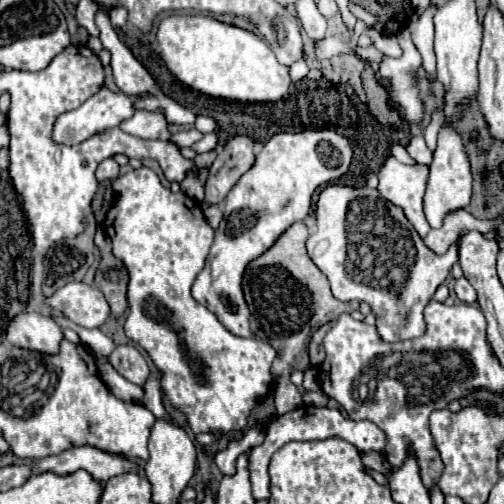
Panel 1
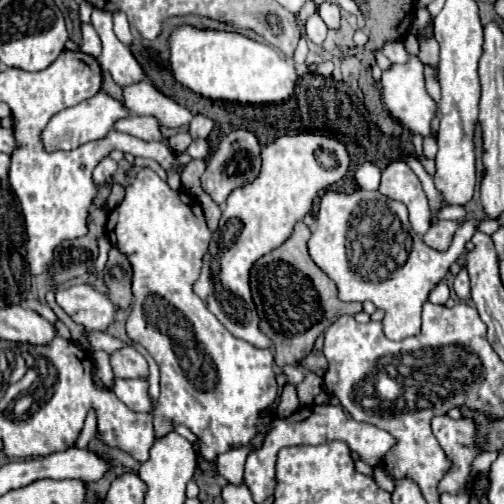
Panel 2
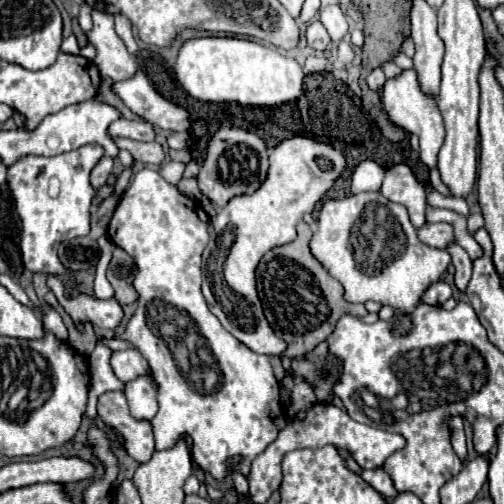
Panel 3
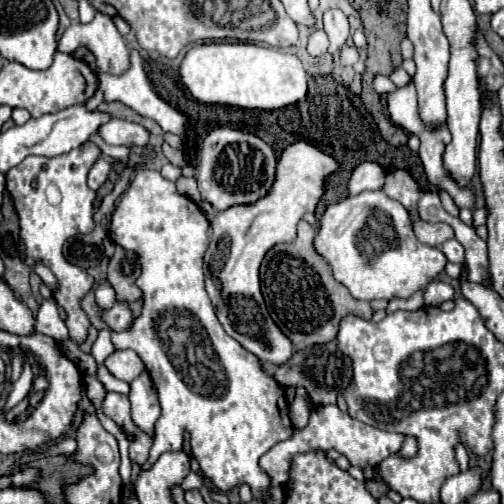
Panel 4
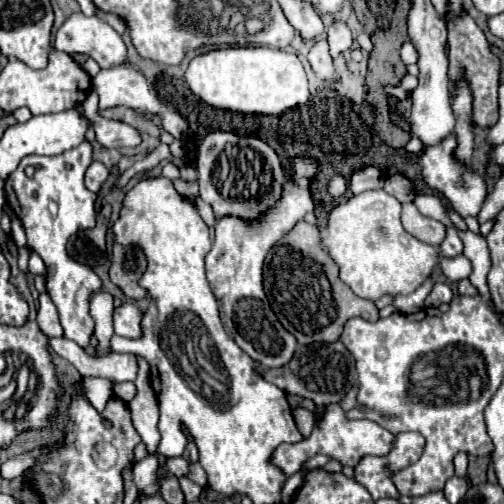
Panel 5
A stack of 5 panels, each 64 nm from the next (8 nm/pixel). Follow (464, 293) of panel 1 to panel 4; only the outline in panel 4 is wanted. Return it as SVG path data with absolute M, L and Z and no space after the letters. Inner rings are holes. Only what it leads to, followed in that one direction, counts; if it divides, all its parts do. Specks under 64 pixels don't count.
M456 238L446 240L440 250L442 250L444 256L448 258L448 262L458 262L458 264L464 264L464 262L466 262L466 260L464 260L464 248L462 248L462 244L460 244Z

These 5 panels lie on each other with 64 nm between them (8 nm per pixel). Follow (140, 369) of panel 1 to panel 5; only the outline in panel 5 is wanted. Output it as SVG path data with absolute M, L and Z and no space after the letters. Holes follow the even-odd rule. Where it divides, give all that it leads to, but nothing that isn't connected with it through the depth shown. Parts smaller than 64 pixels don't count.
M48 338L48 342L50 342L50 348L58 356L66 358L84 378L100 376L110 382L136 380L138 362L134 354L110 352L106 356L90 356L76 342L70 342L66 338Z

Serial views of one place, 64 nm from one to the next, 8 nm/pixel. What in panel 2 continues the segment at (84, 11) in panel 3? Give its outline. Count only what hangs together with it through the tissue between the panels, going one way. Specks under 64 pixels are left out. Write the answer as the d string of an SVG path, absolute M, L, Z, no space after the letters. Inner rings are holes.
M91 23L81 24L83 42L80 50L93 57L98 57L101 50L101 42Z

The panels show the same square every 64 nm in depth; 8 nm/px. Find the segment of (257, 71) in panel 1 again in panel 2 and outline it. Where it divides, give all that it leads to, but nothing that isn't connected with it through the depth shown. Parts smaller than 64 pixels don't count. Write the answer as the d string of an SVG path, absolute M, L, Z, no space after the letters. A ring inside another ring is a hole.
M182 26L170 40L170 64L174 78L192 92L210 100L230 100L240 104L278 104L294 94L298 74L294 62L280 56L268 44L256 42L236 32L196 30Z

